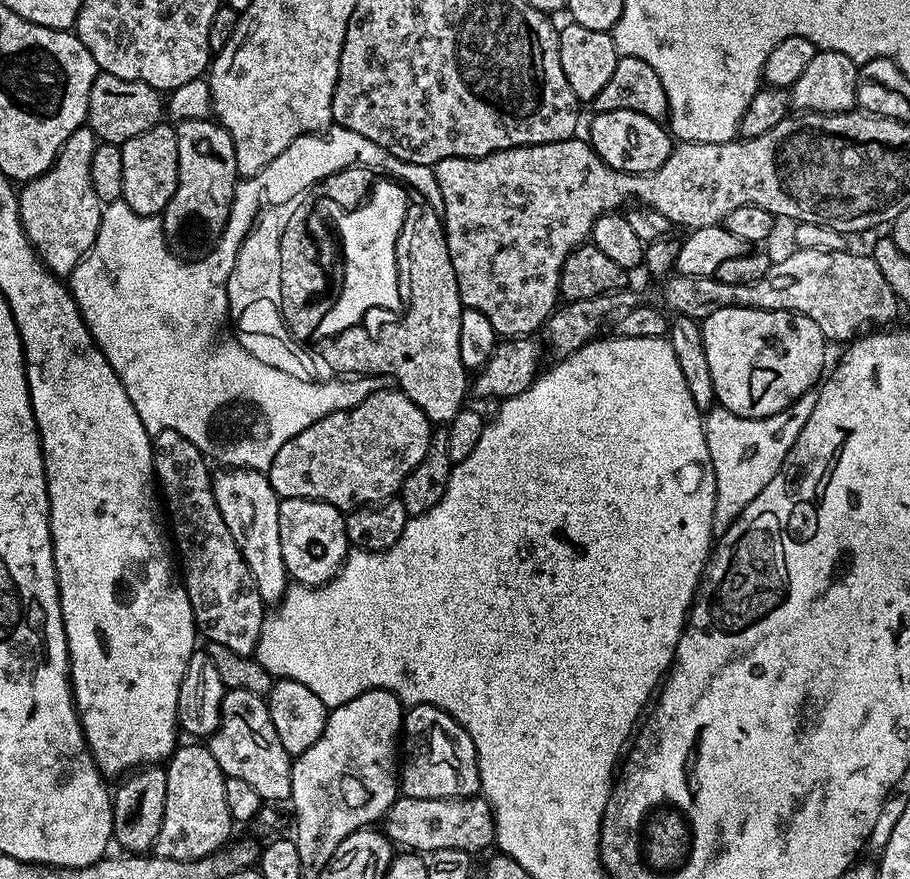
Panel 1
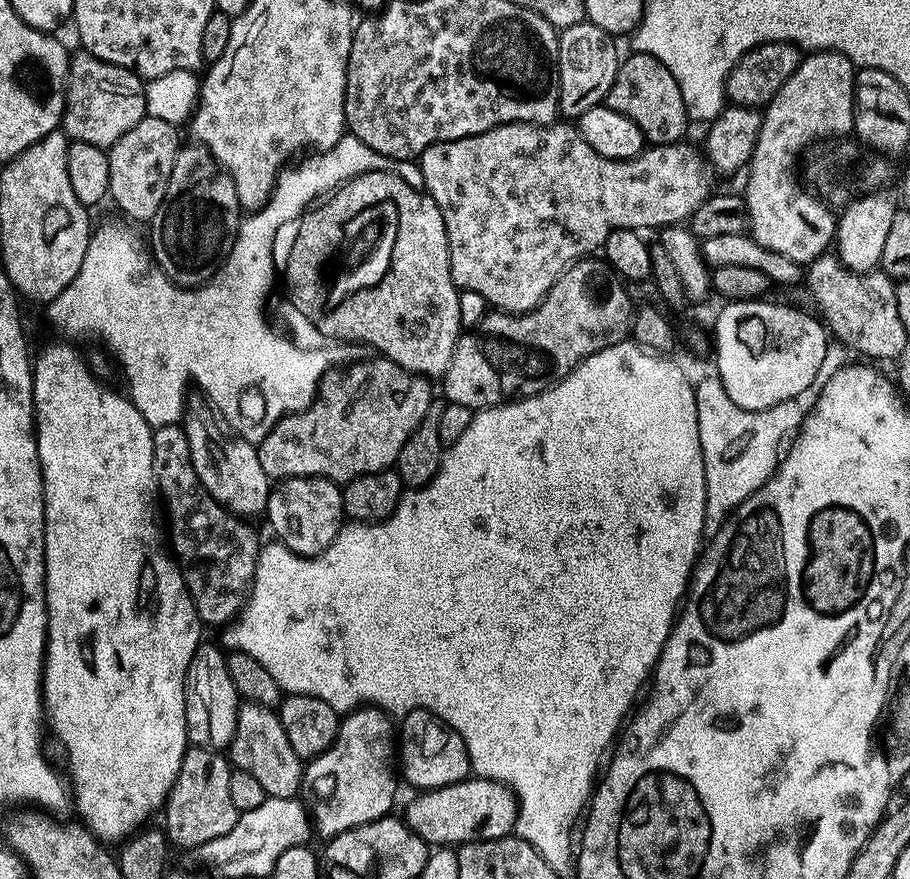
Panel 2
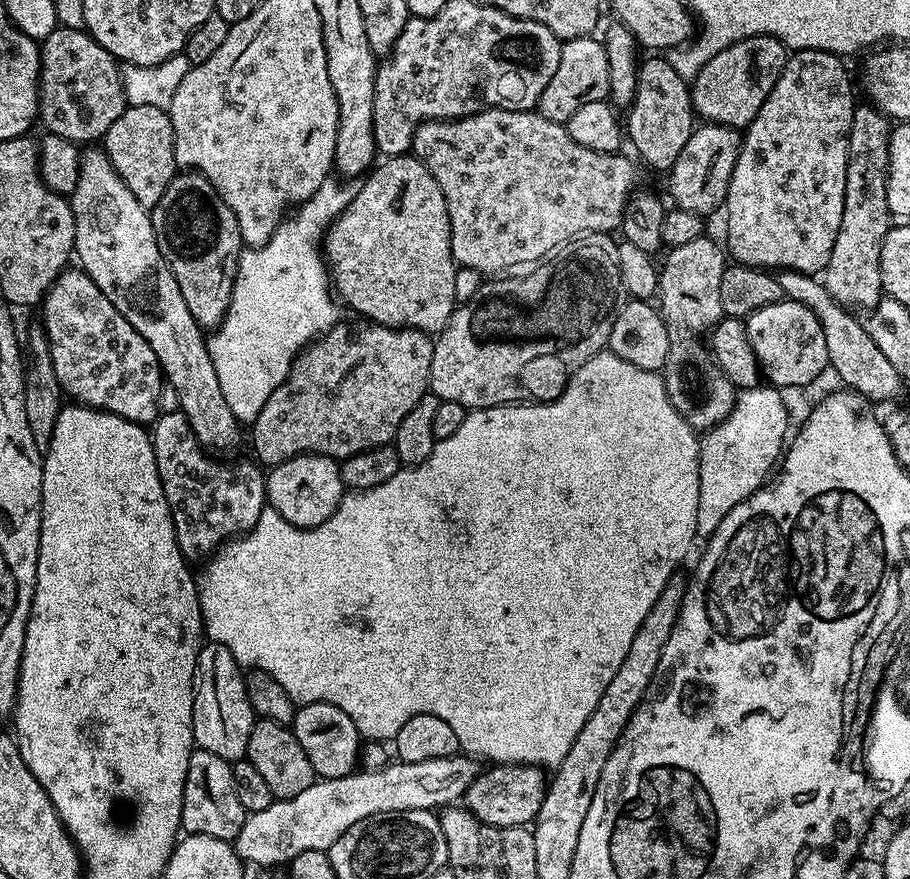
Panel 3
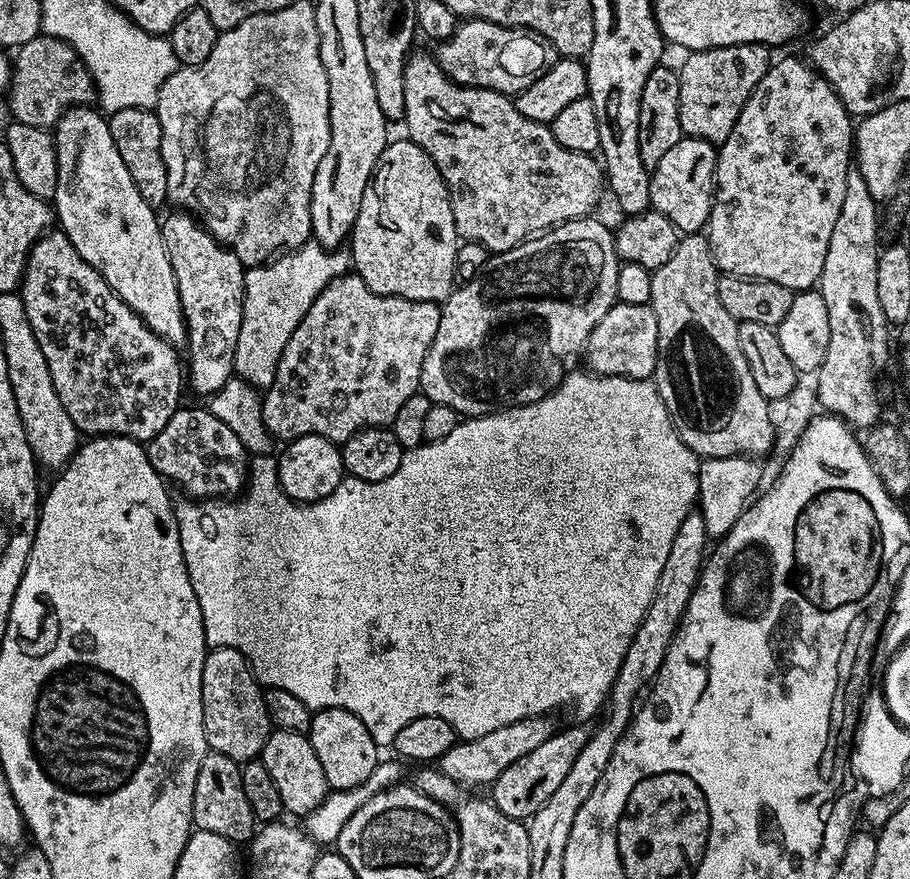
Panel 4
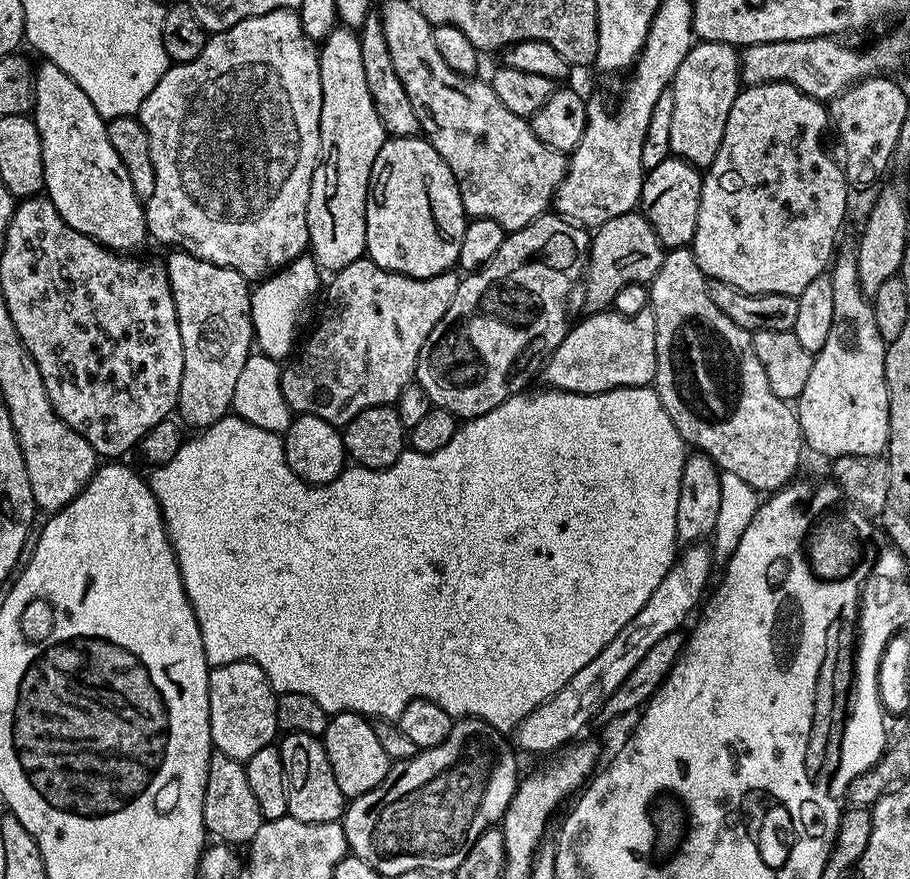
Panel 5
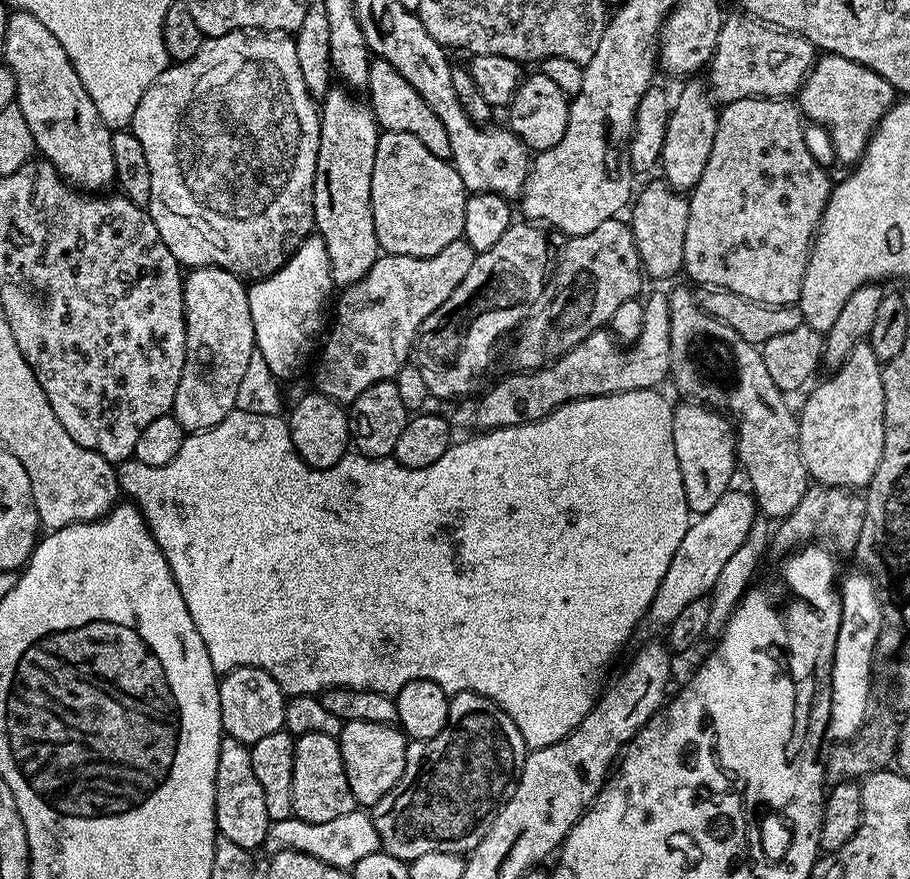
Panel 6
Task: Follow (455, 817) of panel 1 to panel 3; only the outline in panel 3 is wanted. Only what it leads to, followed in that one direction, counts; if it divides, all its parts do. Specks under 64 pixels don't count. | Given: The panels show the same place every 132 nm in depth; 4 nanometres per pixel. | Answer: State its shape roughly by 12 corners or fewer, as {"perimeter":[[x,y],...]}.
{"perimeter":[[545,769],[481,771],[463,807],[494,827],[528,826],[546,791]]}

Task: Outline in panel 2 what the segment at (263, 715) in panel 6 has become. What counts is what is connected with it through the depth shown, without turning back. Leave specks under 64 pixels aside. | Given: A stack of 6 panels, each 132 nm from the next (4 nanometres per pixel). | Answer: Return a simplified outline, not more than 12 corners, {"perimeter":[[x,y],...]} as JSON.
{"perimeter":[[200,643],[188,667],[186,730],[224,750],[242,697],[221,645]]}

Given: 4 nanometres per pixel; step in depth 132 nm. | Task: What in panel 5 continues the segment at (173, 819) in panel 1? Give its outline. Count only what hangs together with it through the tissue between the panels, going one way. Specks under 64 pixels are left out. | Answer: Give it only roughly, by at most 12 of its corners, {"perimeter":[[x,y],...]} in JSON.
{"perimeter":[[213,751],[205,829],[252,843],[264,821],[244,764]]}

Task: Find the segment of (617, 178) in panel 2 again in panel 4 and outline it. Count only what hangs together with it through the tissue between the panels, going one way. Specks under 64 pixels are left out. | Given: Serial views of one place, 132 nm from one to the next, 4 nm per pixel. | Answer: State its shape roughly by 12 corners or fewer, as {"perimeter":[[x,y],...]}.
{"perimeter":[[404,65],[406,136],[499,254],[606,192],[504,93]]}

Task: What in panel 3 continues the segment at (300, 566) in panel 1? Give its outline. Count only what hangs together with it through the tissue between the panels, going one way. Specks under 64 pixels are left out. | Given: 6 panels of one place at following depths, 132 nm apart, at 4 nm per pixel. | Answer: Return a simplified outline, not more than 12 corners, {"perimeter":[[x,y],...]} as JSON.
{"perimeter":[[330,456],[267,469],[267,507],[295,528],[330,518],[346,495]]}

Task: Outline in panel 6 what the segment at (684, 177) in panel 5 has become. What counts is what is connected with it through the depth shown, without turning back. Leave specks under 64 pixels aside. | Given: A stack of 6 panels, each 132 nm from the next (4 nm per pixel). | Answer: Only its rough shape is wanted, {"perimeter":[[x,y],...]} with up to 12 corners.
{"perimeter":[[663,179],[635,193],[630,227],[656,280],[686,254],[688,196]]}

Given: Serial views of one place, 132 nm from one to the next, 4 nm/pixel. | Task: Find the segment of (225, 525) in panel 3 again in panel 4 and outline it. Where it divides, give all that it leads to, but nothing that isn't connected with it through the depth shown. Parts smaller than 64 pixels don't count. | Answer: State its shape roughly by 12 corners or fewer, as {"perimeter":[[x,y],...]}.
{"perimeter":[[207,407],[177,408],[150,466],[199,502],[245,491],[250,452]]}

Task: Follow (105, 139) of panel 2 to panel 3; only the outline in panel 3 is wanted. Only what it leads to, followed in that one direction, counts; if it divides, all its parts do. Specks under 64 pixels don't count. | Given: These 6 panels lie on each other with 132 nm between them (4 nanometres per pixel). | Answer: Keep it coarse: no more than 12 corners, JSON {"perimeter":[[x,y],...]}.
{"perimeter":[[84,28],[42,41],[39,123],[99,141],[121,65]]}

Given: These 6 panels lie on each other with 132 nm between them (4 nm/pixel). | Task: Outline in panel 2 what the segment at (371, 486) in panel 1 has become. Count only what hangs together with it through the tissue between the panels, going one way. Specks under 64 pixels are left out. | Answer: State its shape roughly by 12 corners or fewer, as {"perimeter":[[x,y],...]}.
{"perimeter":[[392,360],[326,371],[256,453],[269,481],[387,472],[426,418]]}

